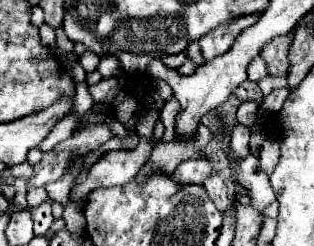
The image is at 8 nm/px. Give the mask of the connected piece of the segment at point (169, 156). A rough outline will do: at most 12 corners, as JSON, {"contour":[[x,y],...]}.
{"contour":[[199,124],[193,136],[175,136],[155,144],[149,170],[173,174],[189,158],[201,156],[215,138],[209,126]]}

